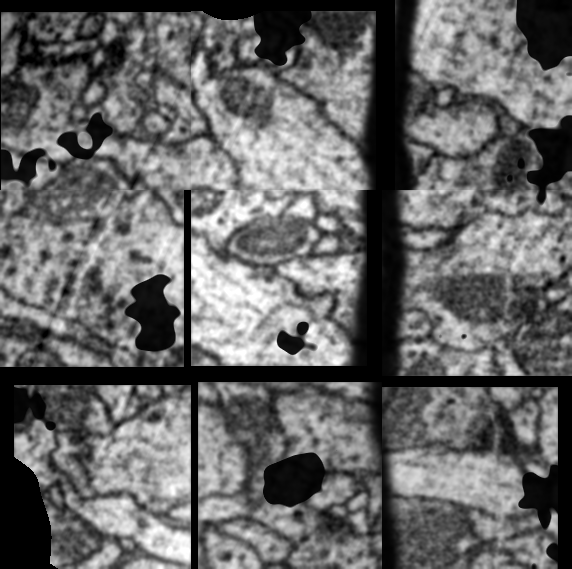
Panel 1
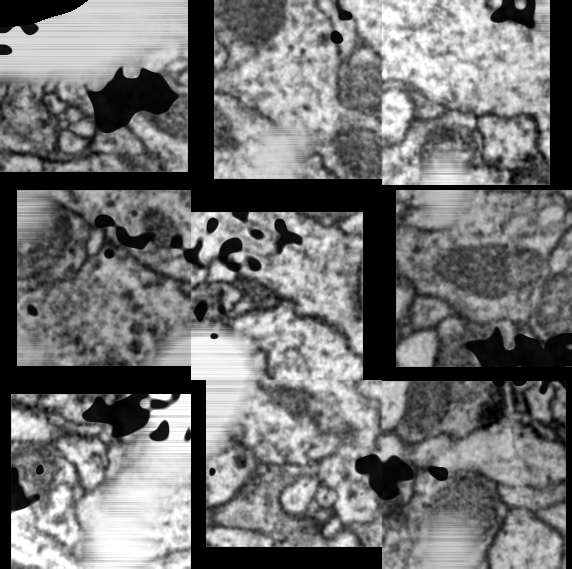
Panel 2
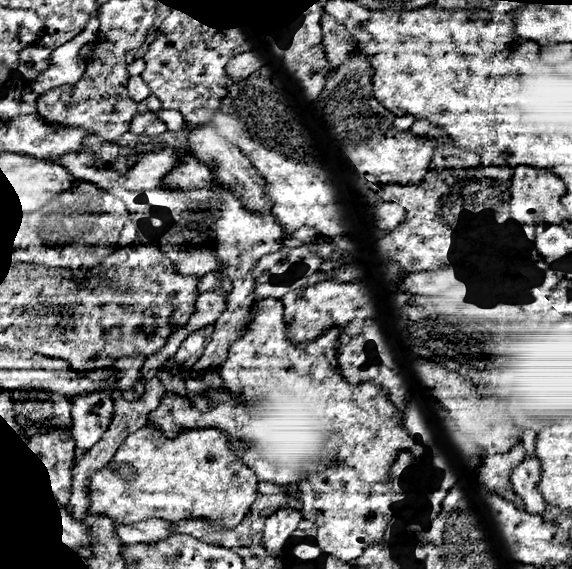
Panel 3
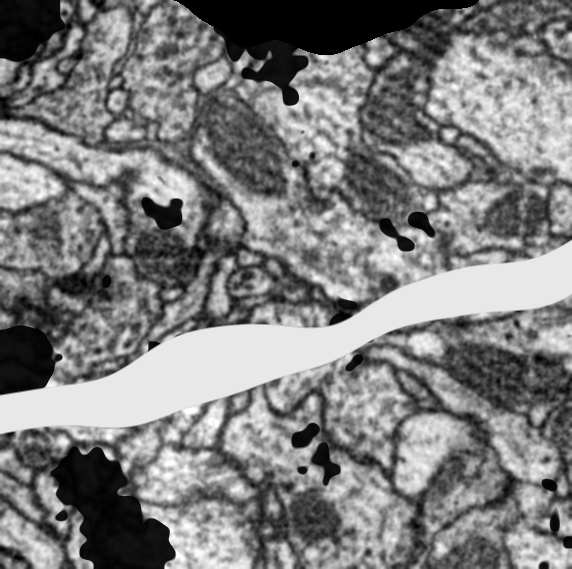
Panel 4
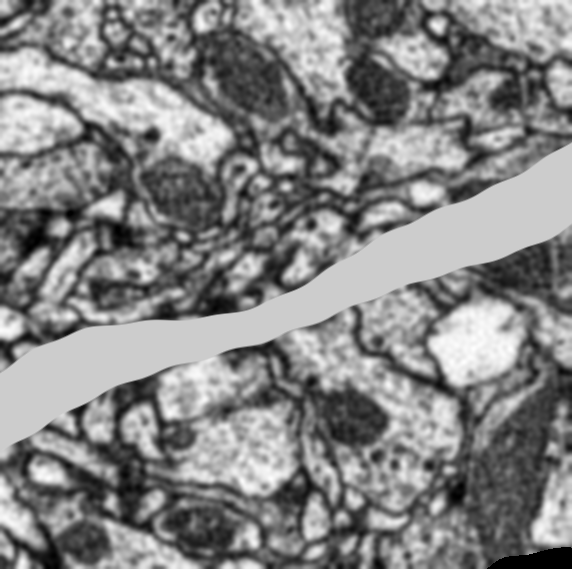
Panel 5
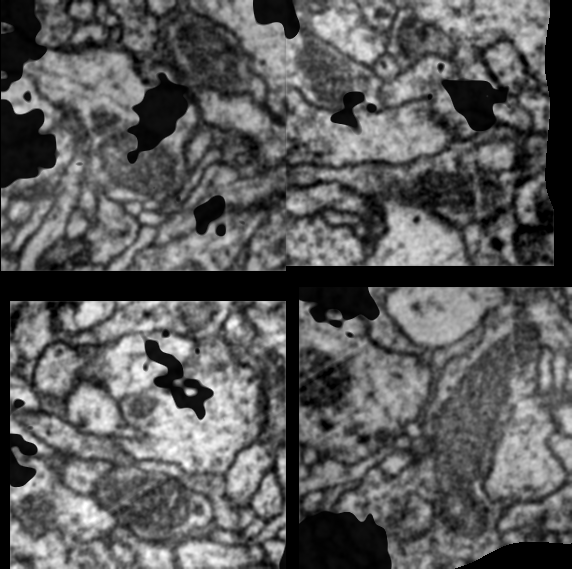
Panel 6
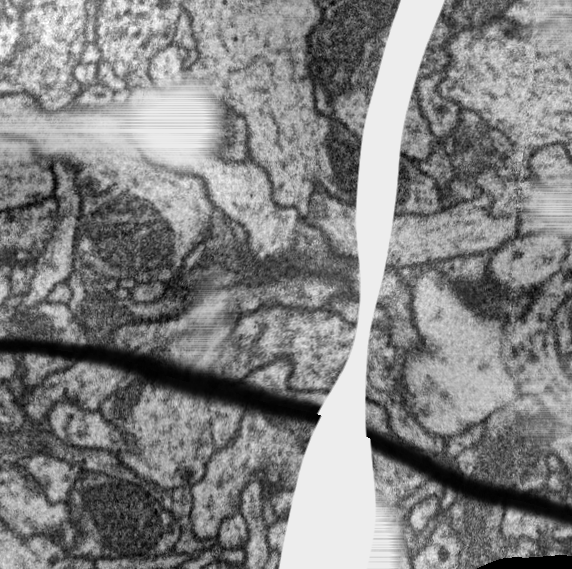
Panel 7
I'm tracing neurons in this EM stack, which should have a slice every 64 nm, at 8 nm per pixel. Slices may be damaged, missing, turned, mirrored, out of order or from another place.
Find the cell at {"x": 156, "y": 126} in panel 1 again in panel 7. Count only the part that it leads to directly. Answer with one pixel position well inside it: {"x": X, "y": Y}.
{"x": 96, "y": 97}

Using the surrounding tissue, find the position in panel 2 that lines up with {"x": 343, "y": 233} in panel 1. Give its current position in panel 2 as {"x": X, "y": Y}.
{"x": 262, "y": 285}

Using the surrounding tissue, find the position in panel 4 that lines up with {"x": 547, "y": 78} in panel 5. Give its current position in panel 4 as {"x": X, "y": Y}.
{"x": 548, "y": 202}

